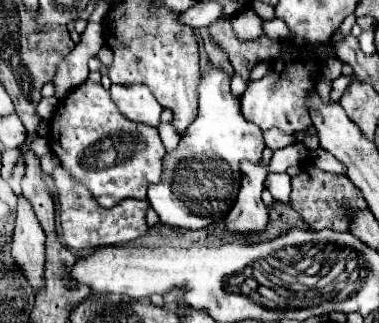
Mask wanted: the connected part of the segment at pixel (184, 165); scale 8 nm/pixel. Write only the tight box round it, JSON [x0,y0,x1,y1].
[147,65,265,229]

